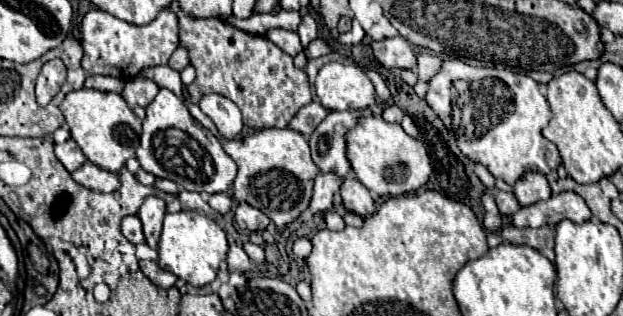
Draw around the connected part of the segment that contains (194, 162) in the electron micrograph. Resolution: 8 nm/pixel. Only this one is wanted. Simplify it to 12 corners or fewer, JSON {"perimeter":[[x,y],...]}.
{"perimeter":[[168,89],[136,157],[180,189],[222,193],[236,163]]}

